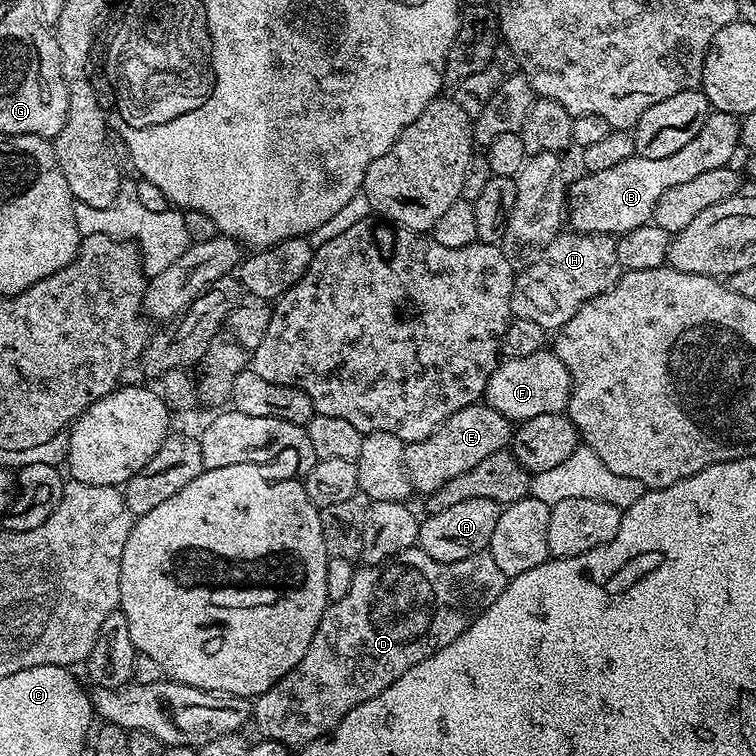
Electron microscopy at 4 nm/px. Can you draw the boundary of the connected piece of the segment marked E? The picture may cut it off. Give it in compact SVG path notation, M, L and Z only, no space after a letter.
M477 402L458 410L434 434L430 434L425 440L419 440L413 444L407 445L404 449L404 465L408 471L408 481L411 482L413 489L417 493L427 494L438 490L438 486L446 486L450 478L458 478L458 474L466 474L478 462L483 462L489 454L498 454L505 451L511 445L512 434L514 431L513 421L507 420L498 410L494 410L487 402Z

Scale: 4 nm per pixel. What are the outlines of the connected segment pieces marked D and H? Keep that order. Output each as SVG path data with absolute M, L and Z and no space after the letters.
M413 546L402 550L396 556L391 556L382 564L357 567L350 591L345 597L331 601L328 609L322 614L322 622L318 622L318 630L314 630L314 638L310 638L310 646L306 650L306 654L302 654L302 662L298 662L298 666L294 670L290 670L290 674L283 676L277 684L270 686L270 690L255 697L252 720L254 725L256 724L257 730L260 731L259 735L265 740L282 742L289 750L299 750L305 744L309 744L311 740L317 740L318 737L326 735L330 730L334 730L334 726L338 726L342 722L342 718L346 718L346 714L350 714L350 710L354 710L354 706L362 706L362 702L382 694L382 690L386 690L386 686L390 686L398 678L402 678L402 674L406 674L406 670L410 670L410 666L422 662L427 656L435 654L442 646L454 642L454 638L461 636L472 625L472 621L477 620L496 601L498 594L502 594L502 590L508 585L508 581L509 577L504 576L502 570L498 570L494 558L486 550L474 554L470 558L462 558L458 562L437 562L419 546Z
M561 231L554 242L546 246L538 262L516 272L512 291L513 317L517 320L530 318L530 322L538 322L538 326L545 330L559 330L563 324L570 322L570 318L574 318L574 314L578 314L586 302L614 287L621 275L616 240L613 237Z

